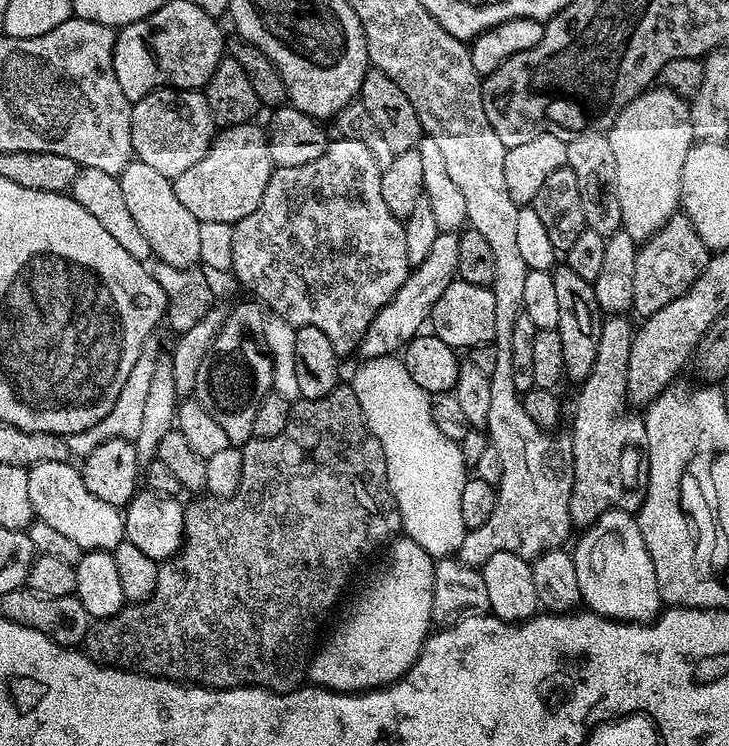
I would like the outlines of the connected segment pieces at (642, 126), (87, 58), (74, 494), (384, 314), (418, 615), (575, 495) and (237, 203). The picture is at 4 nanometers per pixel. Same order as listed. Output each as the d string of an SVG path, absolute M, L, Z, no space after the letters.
M653 86L628 103L607 134L614 146L622 230L638 242L649 240L680 208L682 165L694 143L689 101L668 88Z
M69 18L50 29L46 33L44 40L50 42L50 56L54 58L54 62L58 62L62 72L68 74L70 78L74 78L74 82L76 82L74 84L76 90L72 90L72 106L74 106L74 112L78 108L80 118L78 120L72 118L72 124L68 126L66 138L58 146L60 156L70 158L81 169L93 168L94 170L102 170L111 176L119 177L123 168L133 159L134 153L132 151L130 104L129 101L124 99L124 95L120 93L120 88L117 86L110 67L114 43L113 29L107 24L95 24L93 20Z
M63 459L46 460L38 464L34 464L27 469L24 476L24 490L28 495L28 504L32 507L33 517L37 521L54 526L58 522L58 510L94 510L90 514L84 514L86 518L82 520L82 524L74 524L76 520L70 520L70 528L82 528L82 532L90 534L96 532L94 536L90 536L88 540L94 540L94 550L97 552L106 552L122 543L124 540L124 517L121 509L100 499L99 495L86 483L84 477L75 468L70 465L63 464Z
M439 232L434 238L434 246L430 246L430 254L422 263L415 265L409 271L406 282L394 294L383 310L374 318L374 322L366 330L364 339L358 345L358 352L364 360L377 360L383 356L399 353L408 341L415 338L421 331L420 328L429 323L432 307L446 294L446 286L457 279L458 270L458 242L456 232Z
M400 534L387 545L388 557L376 572L376 577L356 596L348 613L336 624L328 636L324 649L311 657L307 679L313 685L331 688L333 692L366 692L383 688L412 671L412 664L420 657L424 642L433 627L432 587L434 586L434 558L417 540L407 534Z
M612 314L601 323L598 358L594 360L588 377L579 385L580 393L576 396L576 414L570 428L574 466L570 518L573 525L580 530L595 524L598 517L611 508L636 514L644 505L644 490L648 486L648 439L643 415L630 407L628 399L628 363L634 335L634 324L628 318L624 314Z
M256 122L229 124L213 135L206 154L202 154L190 170L182 170L182 174L174 177L172 189L178 202L182 202L182 206L186 206L186 210L190 210L190 214L194 214L201 224L222 222L231 226L246 218L258 202L262 202L266 182L270 182L273 171L274 163L265 129L260 129Z

